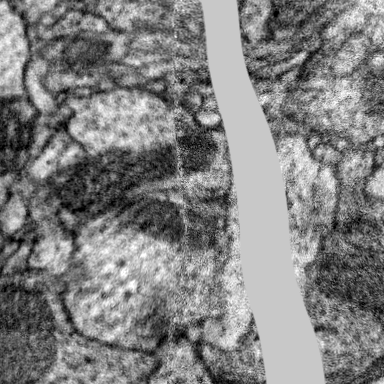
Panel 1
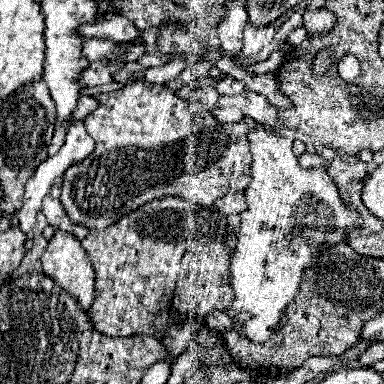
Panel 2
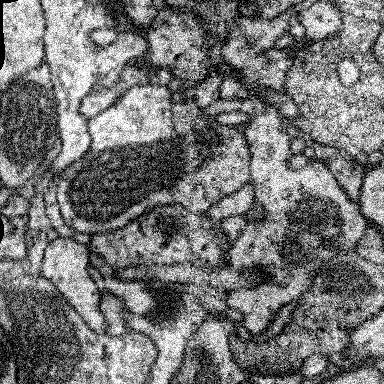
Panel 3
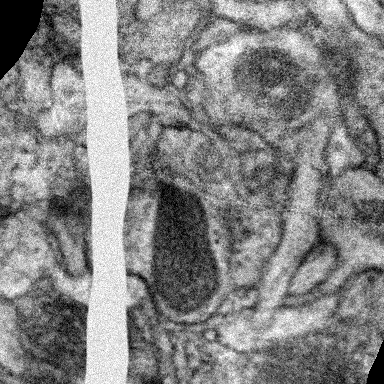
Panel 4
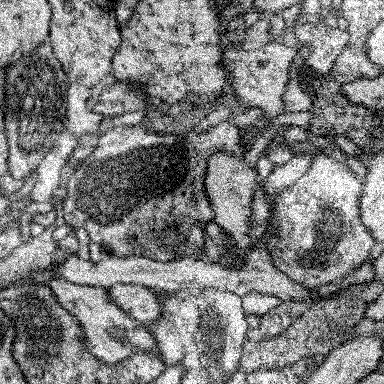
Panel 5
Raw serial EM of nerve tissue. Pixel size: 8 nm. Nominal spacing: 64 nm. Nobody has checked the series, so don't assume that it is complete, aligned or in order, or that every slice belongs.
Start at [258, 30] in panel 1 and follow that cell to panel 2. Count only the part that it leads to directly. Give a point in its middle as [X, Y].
[230, 28]

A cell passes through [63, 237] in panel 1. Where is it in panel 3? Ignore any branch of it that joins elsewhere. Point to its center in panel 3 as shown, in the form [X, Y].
[66, 263]

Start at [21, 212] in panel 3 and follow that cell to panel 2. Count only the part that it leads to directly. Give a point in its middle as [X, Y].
[24, 129]

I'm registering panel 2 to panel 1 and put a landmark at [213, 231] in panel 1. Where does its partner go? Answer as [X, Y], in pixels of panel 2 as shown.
[226, 229]

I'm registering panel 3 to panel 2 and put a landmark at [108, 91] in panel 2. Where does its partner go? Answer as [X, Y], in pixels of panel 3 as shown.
[108, 91]

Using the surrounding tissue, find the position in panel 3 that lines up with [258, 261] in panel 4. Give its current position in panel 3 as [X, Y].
[136, 253]

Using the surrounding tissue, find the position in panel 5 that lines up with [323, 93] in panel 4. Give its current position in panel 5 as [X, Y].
[310, 276]

